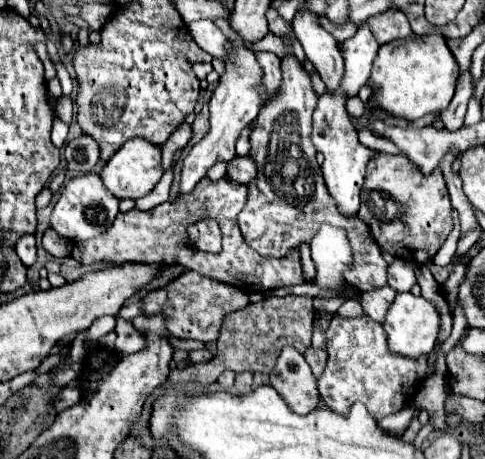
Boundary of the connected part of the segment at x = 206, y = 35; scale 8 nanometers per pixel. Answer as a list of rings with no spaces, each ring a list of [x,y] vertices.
[[[200,21],[200,27],[188,27],[192,39],[212,57],[226,59],[226,37],[212,21]]]

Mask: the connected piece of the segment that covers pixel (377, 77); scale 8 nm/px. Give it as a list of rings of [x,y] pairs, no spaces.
[[[442,35],[408,37],[404,41],[384,43],[372,67],[368,85],[374,91],[374,107],[404,119],[420,119],[434,111],[444,111],[452,97],[460,67]]]

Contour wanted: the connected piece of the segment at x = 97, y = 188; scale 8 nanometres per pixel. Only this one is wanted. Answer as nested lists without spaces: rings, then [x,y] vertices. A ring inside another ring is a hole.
[[[88,173],[82,177],[74,177],[64,185],[62,195],[50,215],[50,227],[64,237],[70,237],[72,241],[84,241],[88,237],[104,233],[112,225],[116,215],[118,215],[118,199],[104,189],[104,183],[96,173]]]

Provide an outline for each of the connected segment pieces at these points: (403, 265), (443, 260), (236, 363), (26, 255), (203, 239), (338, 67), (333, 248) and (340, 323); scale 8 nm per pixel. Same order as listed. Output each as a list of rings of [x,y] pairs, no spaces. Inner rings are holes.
[[[396,257],[396,261],[388,267],[388,285],[394,291],[402,293],[402,291],[410,291],[414,283],[416,283],[416,275],[412,263]]]
[[[455,209],[452,210],[452,220],[454,223],[453,230],[432,259],[433,263],[441,267],[446,267],[450,264],[457,249],[457,241],[460,236],[460,221],[458,219],[458,212]]]
[[[266,297],[264,301],[250,303],[246,309],[230,313],[222,325],[220,337],[218,337],[218,353],[208,363],[196,363],[190,369],[174,371],[168,379],[174,383],[192,381],[208,387],[218,379],[218,375],[226,369],[232,369],[234,373],[244,371],[260,371],[260,373],[272,373],[276,365],[276,355],[284,345],[290,345],[304,353],[310,347],[312,339],[312,297]]]
[[[34,235],[20,237],[20,241],[16,241],[16,253],[26,267],[32,265],[36,261],[36,239],[34,239]]]
[[[208,217],[198,219],[196,223],[190,225],[188,235],[202,251],[212,251],[212,253],[220,251],[222,233],[220,233],[220,227],[214,219],[208,219]]]
[[[298,13],[292,25],[298,41],[306,51],[306,57],[314,63],[322,81],[326,83],[326,89],[332,93],[344,75],[344,59],[338,49],[338,41],[318,25],[318,15],[314,13]]]
[[[322,225],[318,235],[312,239],[312,259],[318,269],[316,283],[324,289],[344,285],[342,273],[352,265],[352,249],[344,229]]]
[[[334,315],[326,331],[326,351],[328,363],[318,379],[318,389],[324,403],[336,413],[348,413],[356,401],[362,401],[376,419],[398,413],[412,399],[410,389],[422,385],[428,371],[428,355],[410,359],[392,353],[382,325],[368,315],[358,319]]]

